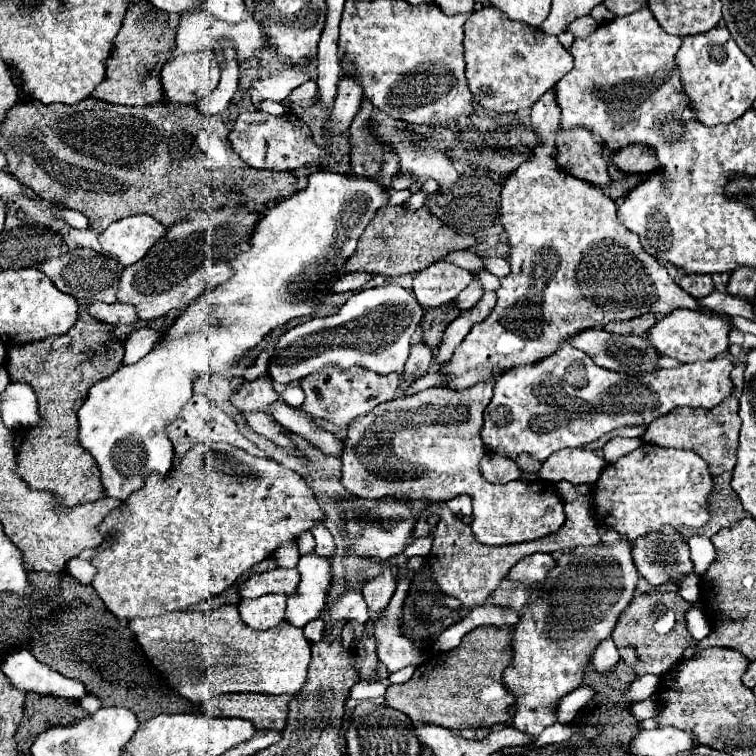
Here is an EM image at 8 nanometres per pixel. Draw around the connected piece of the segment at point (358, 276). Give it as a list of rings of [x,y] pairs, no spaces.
[[[347,273],[347,275],[343,275],[343,279],[339,279],[337,283],[333,283],[331,291],[333,291],[333,293],[359,291],[359,289],[363,289],[363,285],[365,285],[371,277],[373,277],[373,275],[369,275],[369,273]]]

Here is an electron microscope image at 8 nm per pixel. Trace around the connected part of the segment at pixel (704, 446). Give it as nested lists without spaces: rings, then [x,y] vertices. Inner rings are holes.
[[[731,395],[729,399],[725,399],[725,403],[719,403],[717,407],[713,407],[713,411],[705,411],[701,407],[699,409],[677,407],[677,409],[669,411],[669,415],[655,419],[647,427],[647,431],[641,439],[645,443],[651,443],[651,445],[691,449],[709,463],[709,469],[713,475],[721,475],[723,471],[731,471],[737,463],[739,427],[741,427],[741,419],[739,419],[737,411],[739,411],[739,397],[737,395]]]

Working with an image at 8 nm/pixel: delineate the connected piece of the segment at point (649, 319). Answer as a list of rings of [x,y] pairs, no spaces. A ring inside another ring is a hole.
[[[647,313],[629,321],[615,321],[605,325],[605,331],[609,333],[617,333],[617,335],[645,335],[645,331],[649,331],[649,327],[655,325],[655,315]]]

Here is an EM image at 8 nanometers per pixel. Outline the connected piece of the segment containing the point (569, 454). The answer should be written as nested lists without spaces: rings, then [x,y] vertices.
[[[571,448],[555,451],[537,471],[541,479],[565,479],[573,485],[593,485],[605,467],[603,457],[593,449]]]

